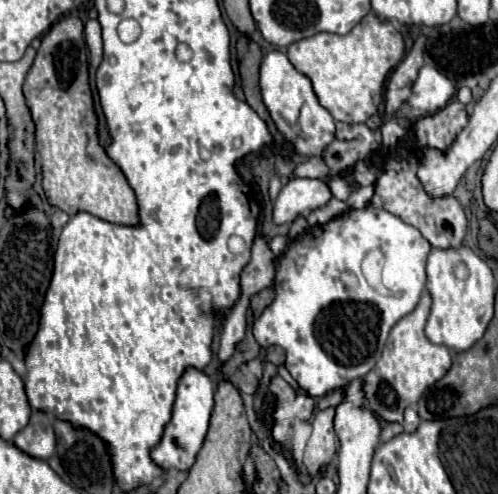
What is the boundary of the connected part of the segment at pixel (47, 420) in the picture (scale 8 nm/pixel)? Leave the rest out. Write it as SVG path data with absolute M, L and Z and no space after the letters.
M33 412L29 424L13 438L13 442L27 454L47 460L55 452L55 432L51 424L51 414Z

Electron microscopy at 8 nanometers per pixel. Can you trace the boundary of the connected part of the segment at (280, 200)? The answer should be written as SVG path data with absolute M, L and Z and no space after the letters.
M291 178L279 192L273 208L275 224L291 224L297 216L309 216L309 212L325 206L333 198L331 188L323 180Z

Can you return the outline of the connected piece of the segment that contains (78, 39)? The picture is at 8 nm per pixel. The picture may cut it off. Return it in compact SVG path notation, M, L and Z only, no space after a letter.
M63 16L43 36L35 62L25 78L23 94L27 98L27 106L35 122L37 154L41 156L41 172L43 172L43 190L49 204L61 208L69 216L77 212L89 212L113 224L127 224L127 226L137 224L135 194L127 184L123 172L105 154L105 150L99 146L97 140L97 118L93 110L93 96L89 90L89 74L87 74L87 46L83 38L83 22L77 16Z

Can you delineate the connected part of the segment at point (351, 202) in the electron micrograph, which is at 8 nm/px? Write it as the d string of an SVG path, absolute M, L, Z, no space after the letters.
M361 186L357 192L353 192L349 198L347 198L347 206L349 208L365 208L365 204L371 200L373 196L373 186Z

